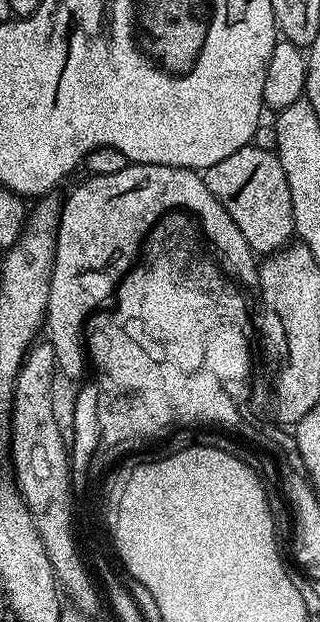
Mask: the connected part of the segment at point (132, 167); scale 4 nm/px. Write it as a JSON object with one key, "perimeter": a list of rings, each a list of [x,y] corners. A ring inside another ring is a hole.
{"perimeter":[[[129,162],[125,168],[118,170],[118,174],[102,174],[101,176],[89,175],[88,180],[84,180],[72,193],[62,200],[60,210],[60,225],[58,226],[58,234],[56,235],[56,256],[52,259],[52,281],[50,282],[50,294],[48,295],[48,319],[46,321],[46,338],[54,346],[54,354],[56,355],[56,367],[61,373],[65,372],[70,379],[76,380],[84,372],[84,362],[86,366],[86,325],[90,317],[101,307],[99,305],[104,299],[111,297],[117,291],[117,285],[123,279],[128,269],[133,267],[134,261],[137,259],[138,253],[141,251],[142,245],[148,239],[148,233],[152,231],[161,216],[168,212],[183,210],[191,214],[198,221],[203,235],[206,237],[207,243],[216,247],[215,255],[222,261],[223,267],[226,269],[227,275],[231,277],[237,285],[243,286],[245,289],[252,290],[260,287],[260,265],[258,263],[257,253],[252,251],[250,242],[246,242],[246,238],[242,238],[242,230],[238,230],[238,226],[234,226],[234,218],[230,218],[230,214],[226,214],[226,210],[222,210],[222,202],[218,202],[218,198],[214,198],[214,194],[210,194],[210,190],[206,190],[206,182],[203,175],[199,171],[190,168],[175,168],[174,166],[162,166],[161,164],[138,164]]]}

